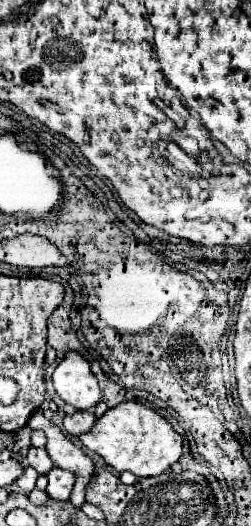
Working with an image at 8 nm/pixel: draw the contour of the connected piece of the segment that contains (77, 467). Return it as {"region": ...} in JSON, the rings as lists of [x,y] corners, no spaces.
{"region":[[[37,409],[31,415],[27,425],[31,429],[39,429],[47,435],[47,453],[53,459],[53,463],[61,469],[75,473],[77,481],[75,481],[75,487],[71,493],[71,503],[75,503],[75,507],[81,507],[81,503],[85,501],[85,489],[95,473],[93,459],[81,447],[77,447],[71,439],[67,439],[67,435],[55,423],[45,419],[41,409]]]}

